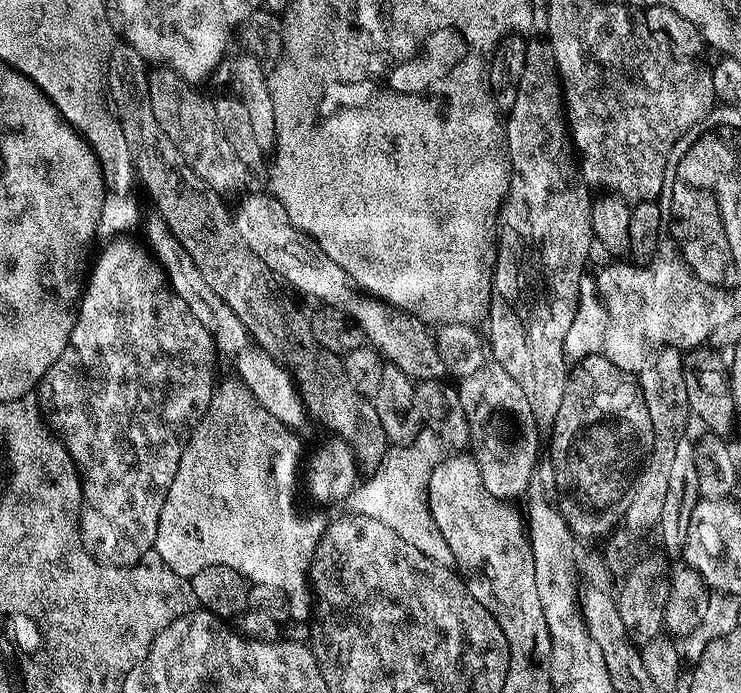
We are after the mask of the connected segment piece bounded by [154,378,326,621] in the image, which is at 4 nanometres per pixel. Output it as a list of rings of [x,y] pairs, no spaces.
[[[231,379],[224,380],[221,384],[219,381],[213,387],[212,397],[204,412],[204,417],[198,422],[193,436],[188,439],[188,447],[182,454],[180,472],[174,474],[174,482],[168,491],[166,506],[162,506],[162,518],[158,518],[158,534],[154,552],[167,568],[174,570],[174,574],[189,578],[198,574],[200,570],[206,570],[208,566],[230,566],[230,570],[238,570],[238,574],[242,574],[249,585],[272,586],[274,590],[280,591],[289,600],[291,619],[293,621],[306,619],[307,621],[314,612],[314,597],[310,591],[312,562],[316,559],[316,548],[320,545],[320,537],[324,535],[326,520],[320,516],[303,516],[296,509],[296,454],[300,450],[300,444],[292,437],[295,435],[284,425],[279,424],[261,404],[256,403],[247,386],[240,383],[239,379]]]

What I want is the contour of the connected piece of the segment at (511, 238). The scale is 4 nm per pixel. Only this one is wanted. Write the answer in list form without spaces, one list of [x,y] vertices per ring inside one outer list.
[[[529,39],[526,43],[526,62],[522,74],[516,83],[516,93],[512,99],[512,105],[506,110],[506,119],[502,124],[502,139],[504,147],[508,149],[508,167],[510,175],[508,177],[508,196],[504,199],[504,204],[500,208],[500,218],[498,221],[498,243],[494,248],[494,271],[492,274],[492,301],[486,310],[486,339],[490,349],[490,356],[493,361],[501,364],[502,368],[510,374],[514,381],[522,386],[523,393],[526,394],[527,401],[530,402],[530,410],[533,417],[538,422],[545,422],[555,419],[558,414],[558,406],[562,406],[562,394],[566,394],[566,382],[570,365],[568,359],[562,354],[562,345],[566,342],[566,334],[570,331],[570,325],[574,323],[574,314],[578,314],[580,305],[580,279],[586,275],[584,268],[588,264],[588,255],[594,249],[594,237],[592,234],[592,223],[590,222],[590,210],[594,199],[589,185],[585,184],[584,177],[580,174],[578,157],[574,151],[572,137],[568,130],[566,119],[566,109],[564,98],[560,91],[560,75],[556,73],[556,63],[552,48],[547,39]]]

